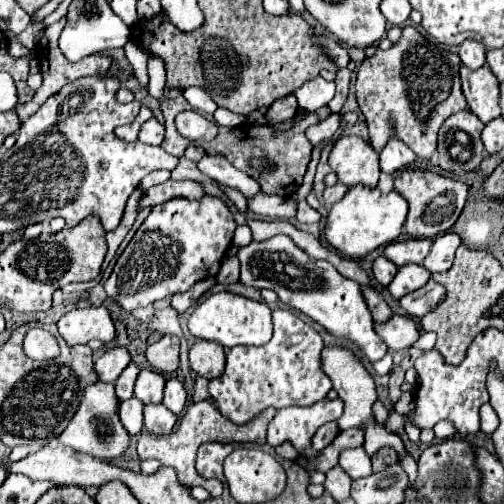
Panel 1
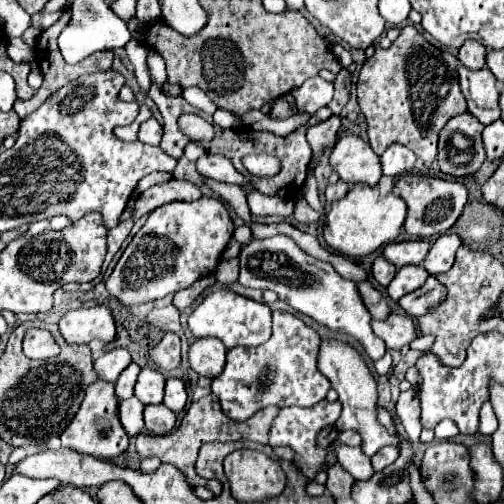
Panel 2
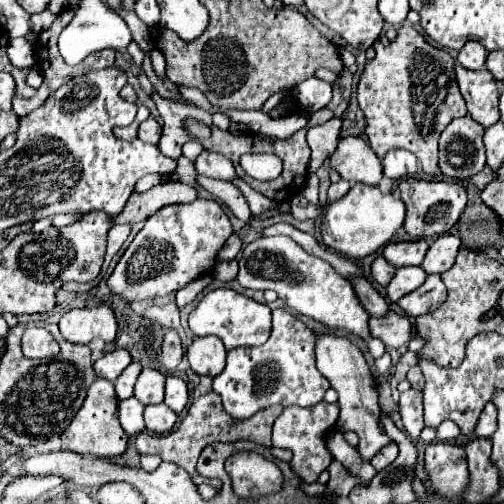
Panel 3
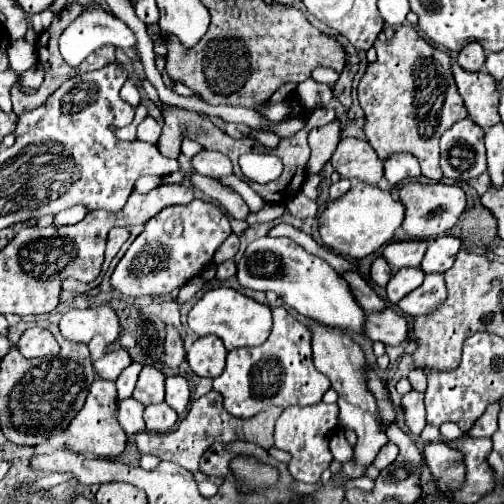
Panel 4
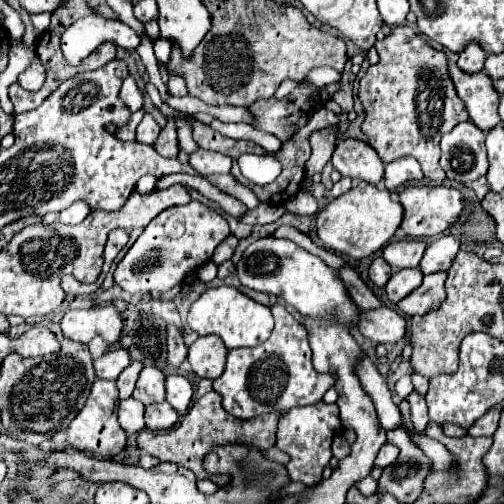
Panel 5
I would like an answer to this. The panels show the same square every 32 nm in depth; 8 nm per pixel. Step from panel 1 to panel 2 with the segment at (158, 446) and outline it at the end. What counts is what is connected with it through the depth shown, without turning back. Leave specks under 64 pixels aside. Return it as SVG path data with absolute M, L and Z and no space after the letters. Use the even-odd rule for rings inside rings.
M210 394L200 398L198 402L192 402L190 408L186 410L178 430L164 434L164 436L154 436L154 434L138 434L136 436L136 450L140 454L140 458L150 458L156 456L160 458L164 464L172 464L176 468L180 468L180 472L184 472L184 478L188 480L188 484L192 486L206 486L208 490L212 490L214 496L218 496L218 492L222 490L222 484L218 480L204 480L196 474L194 464L196 464L196 456L198 456L198 448L204 442L234 442L234 440L254 440L260 444L268 444L268 428L272 424L272 420L276 418L280 408L276 406L268 406L262 412L258 412L256 416L252 416L246 422L232 422L222 410L218 400Z

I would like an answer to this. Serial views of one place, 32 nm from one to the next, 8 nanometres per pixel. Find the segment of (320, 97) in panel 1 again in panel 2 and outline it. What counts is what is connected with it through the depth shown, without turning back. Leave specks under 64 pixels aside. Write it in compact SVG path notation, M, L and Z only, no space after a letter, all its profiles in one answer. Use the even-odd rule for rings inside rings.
M320 76L306 80L300 88L292 92L292 96L296 98L298 110L306 114L314 114L318 108L328 106L328 102L332 100L332 94L334 94L334 84L322 80Z

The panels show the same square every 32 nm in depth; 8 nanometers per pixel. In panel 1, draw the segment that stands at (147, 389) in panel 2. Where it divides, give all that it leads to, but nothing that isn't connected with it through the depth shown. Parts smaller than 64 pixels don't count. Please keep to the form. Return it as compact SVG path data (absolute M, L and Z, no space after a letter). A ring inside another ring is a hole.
M140 370L136 386L134 386L134 396L142 404L160 404L162 402L162 392L164 392L164 376L154 372L154 370Z

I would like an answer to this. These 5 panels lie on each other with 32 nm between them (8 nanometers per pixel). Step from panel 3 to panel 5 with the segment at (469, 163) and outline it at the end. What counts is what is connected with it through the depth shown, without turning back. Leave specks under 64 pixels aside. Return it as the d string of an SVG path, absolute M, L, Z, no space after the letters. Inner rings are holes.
M470 120L460 122L452 128L452 132L446 132L440 140L440 148L440 166L444 168L446 178L464 184L486 174L488 160L484 132L480 132L480 128L476 128Z

